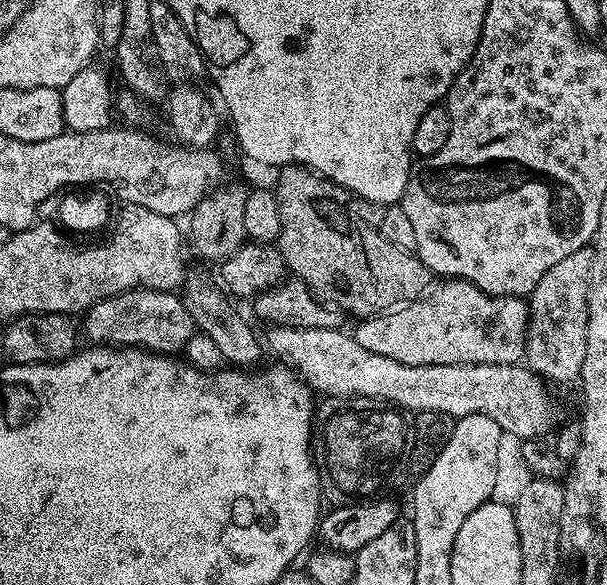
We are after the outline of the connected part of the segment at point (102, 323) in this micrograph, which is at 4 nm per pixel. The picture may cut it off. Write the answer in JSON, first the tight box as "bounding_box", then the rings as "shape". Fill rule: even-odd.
{"bounding_box":[83,289,195,355],"shape":[[[132,289],[131,291],[127,291],[126,293],[120,293],[119,295],[115,295],[114,297],[108,297],[107,299],[103,299],[99,303],[95,303],[87,312],[84,314],[83,320],[85,320],[85,329],[83,325],[83,333],[90,337],[90,342],[99,344],[99,345],[108,345],[110,347],[128,347],[131,349],[143,349],[150,353],[160,353],[162,355],[177,355],[182,352],[185,348],[185,344],[187,343],[187,339],[191,339],[191,335],[195,332],[195,326],[193,324],[193,320],[191,319],[191,315],[187,311],[187,307],[185,306],[184,300],[176,292],[172,293],[164,293],[163,291],[159,291],[158,289]]]}

